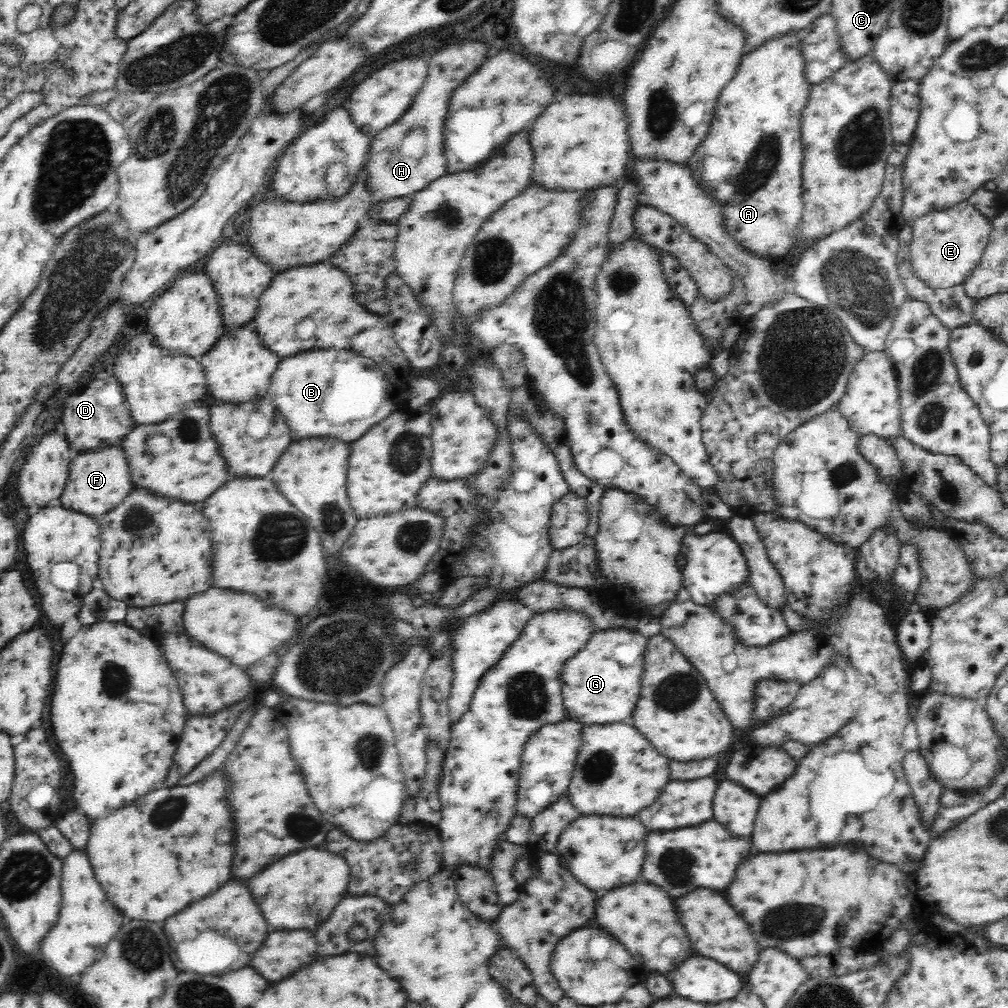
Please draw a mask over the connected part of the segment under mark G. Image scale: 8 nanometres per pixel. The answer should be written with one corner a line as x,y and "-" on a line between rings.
630,623
622,630
596,631
574,660
561,669
563,702
568,715
588,725
618,723
632,718
641,695
644,654
648,644
648,637
638,633
635,627
630,628

